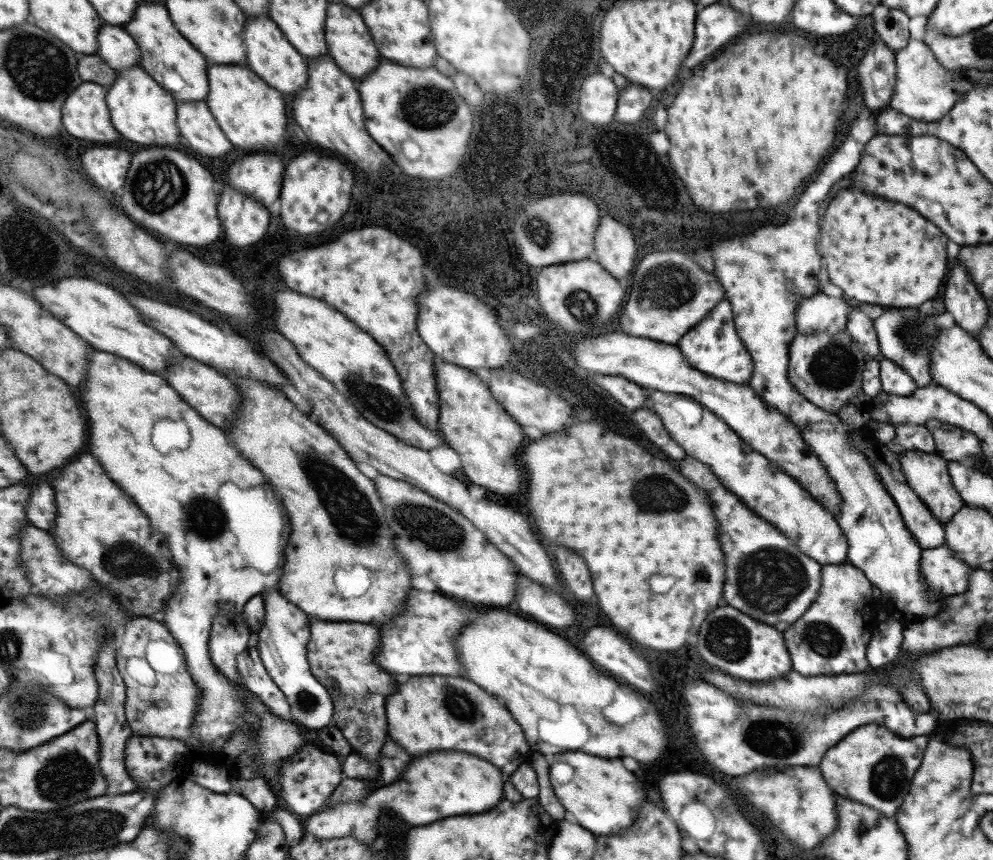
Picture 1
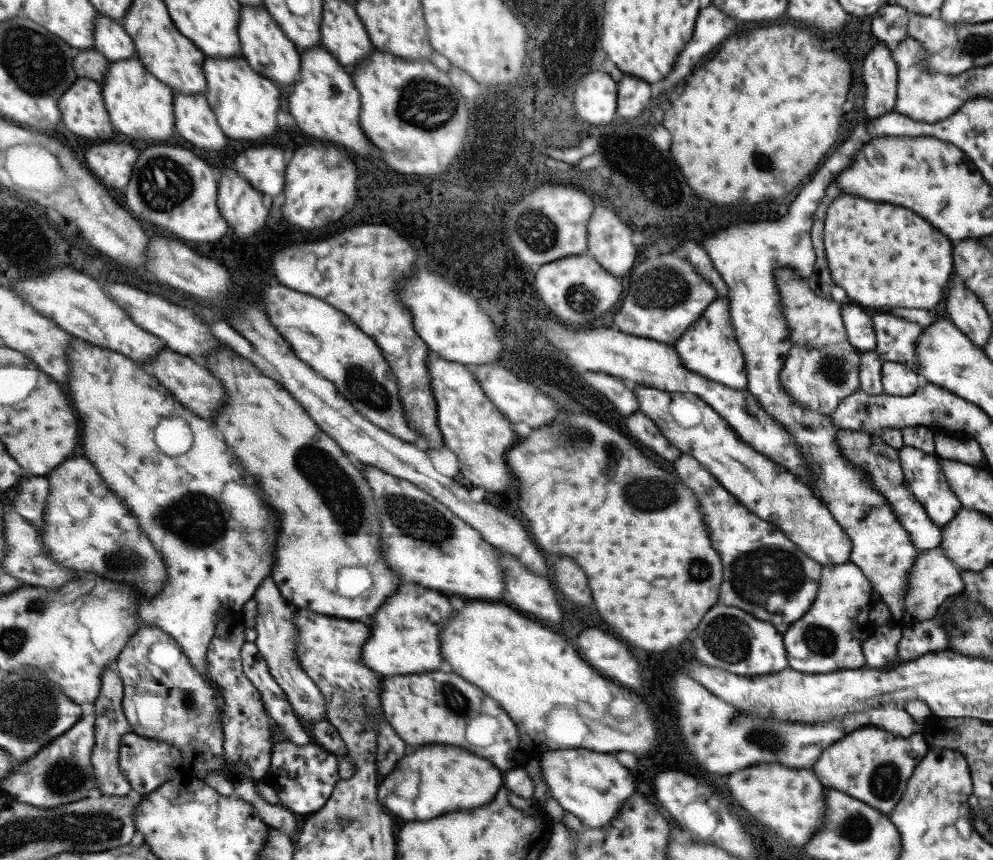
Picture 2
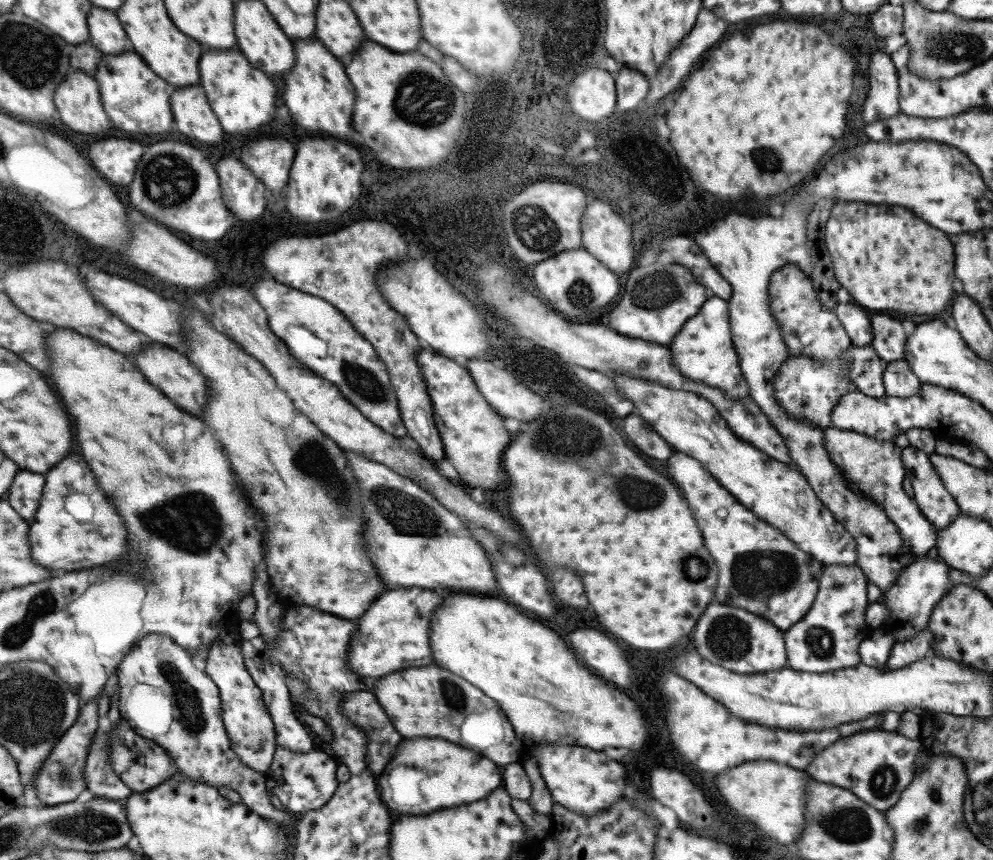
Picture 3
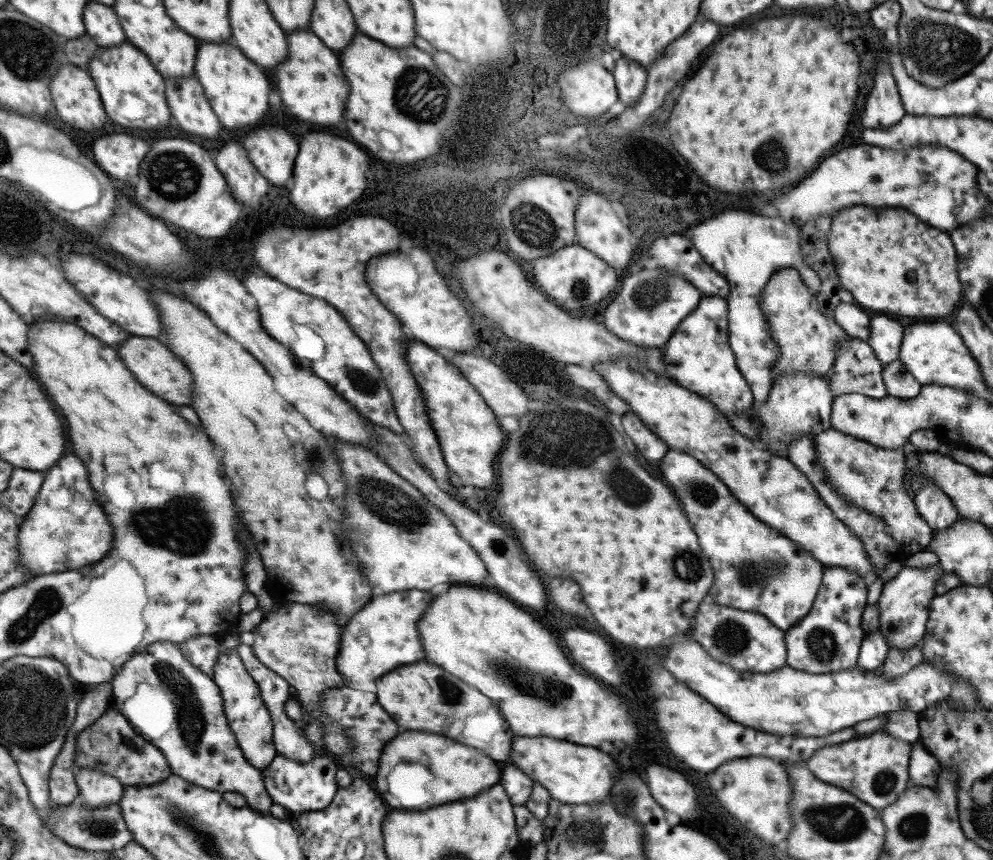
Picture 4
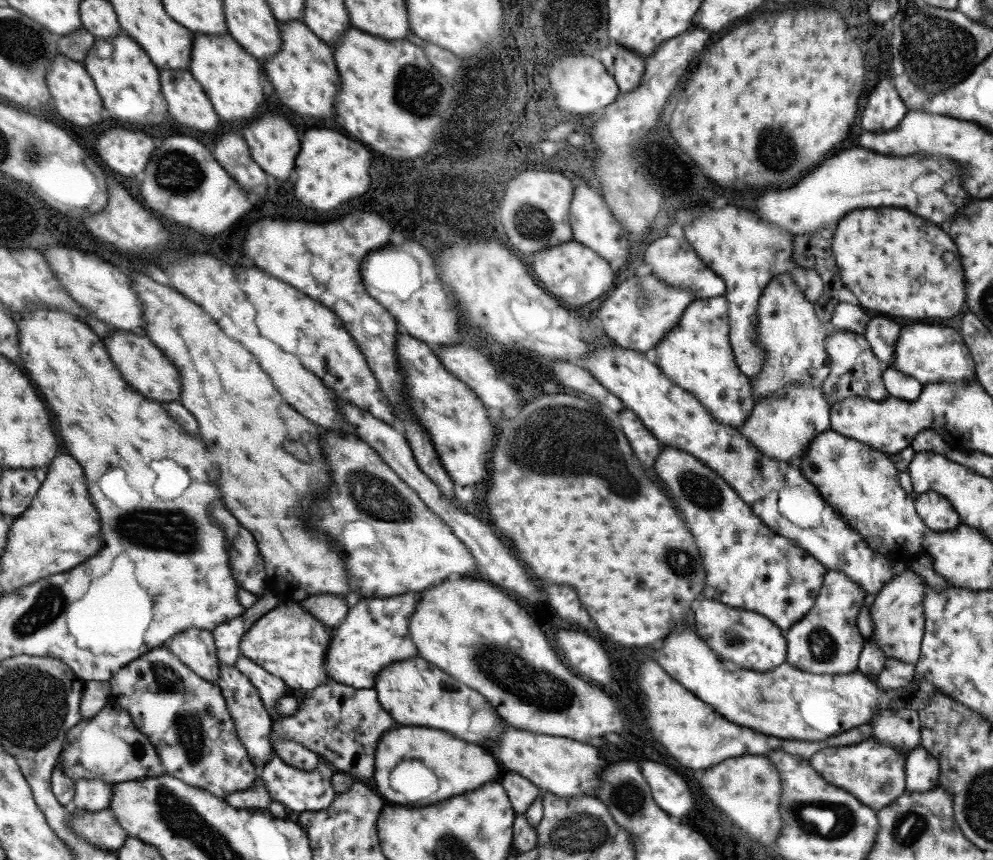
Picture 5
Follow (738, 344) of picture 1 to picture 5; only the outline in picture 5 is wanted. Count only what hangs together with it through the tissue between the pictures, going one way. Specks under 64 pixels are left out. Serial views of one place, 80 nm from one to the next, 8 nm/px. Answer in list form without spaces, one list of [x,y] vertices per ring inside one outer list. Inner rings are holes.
[[[724,296],[695,299],[682,312],[679,320],[655,346],[654,365],[669,380],[690,392],[703,405],[711,418],[721,424],[739,428],[755,402],[749,378],[736,365],[729,344],[727,303]]]

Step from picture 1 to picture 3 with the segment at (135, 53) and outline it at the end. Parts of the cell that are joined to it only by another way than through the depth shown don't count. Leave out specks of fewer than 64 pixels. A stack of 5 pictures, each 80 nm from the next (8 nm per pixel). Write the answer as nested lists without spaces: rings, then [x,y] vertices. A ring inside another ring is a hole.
[[[93,6],[90,12],[91,42],[104,53],[117,56],[131,49],[134,44],[115,11]]]

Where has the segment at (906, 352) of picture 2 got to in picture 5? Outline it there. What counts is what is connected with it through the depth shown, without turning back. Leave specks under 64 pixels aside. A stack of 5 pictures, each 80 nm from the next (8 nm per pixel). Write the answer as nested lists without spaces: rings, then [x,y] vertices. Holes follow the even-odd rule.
[[[873,318],[866,322],[863,336],[869,344],[871,352],[880,360],[881,364],[888,366],[894,358],[894,342],[899,332],[895,322],[885,318]]]

